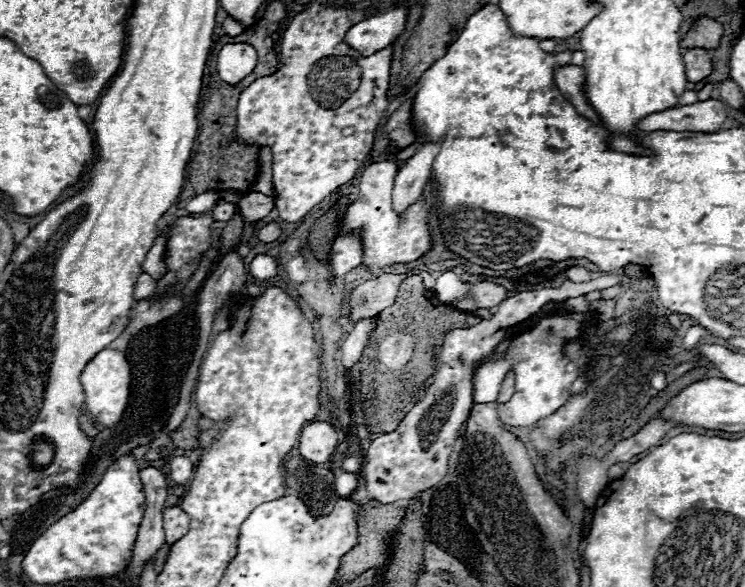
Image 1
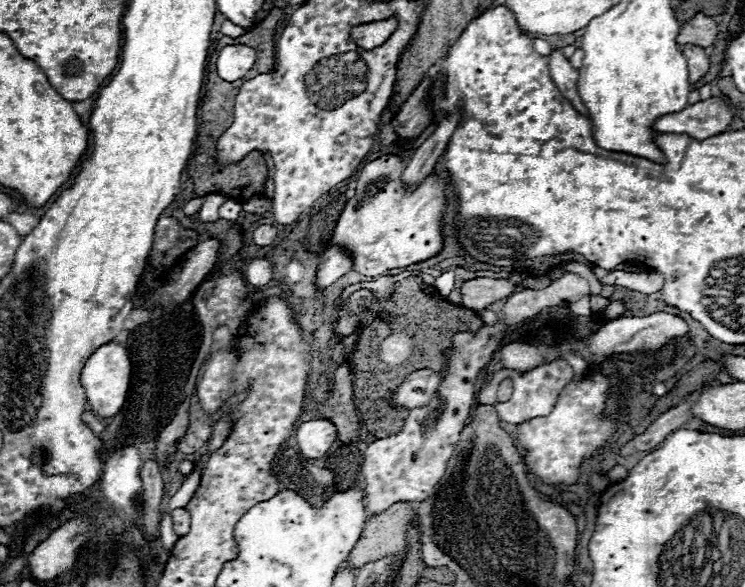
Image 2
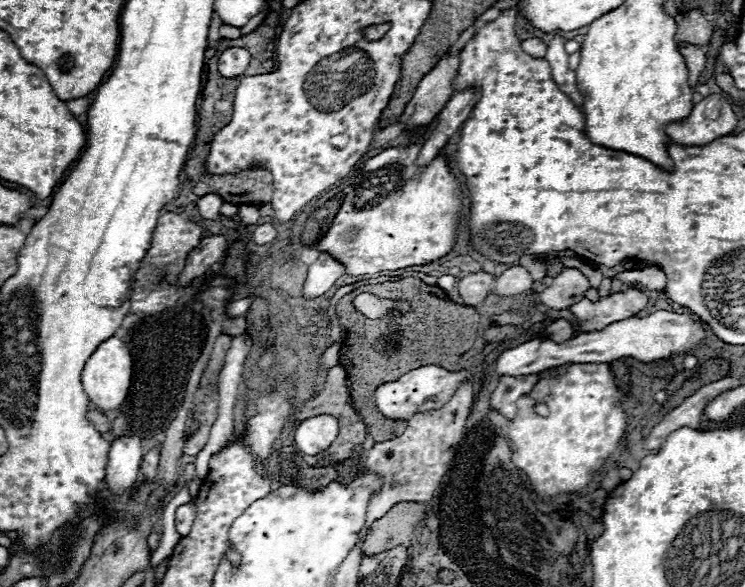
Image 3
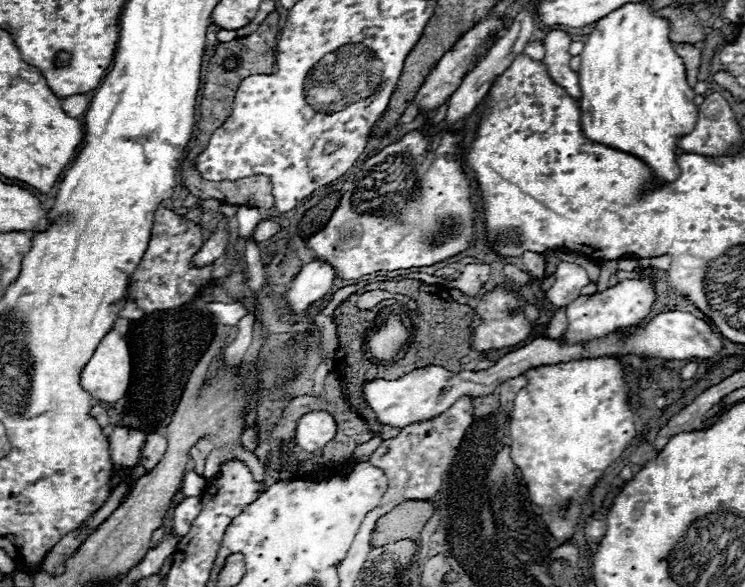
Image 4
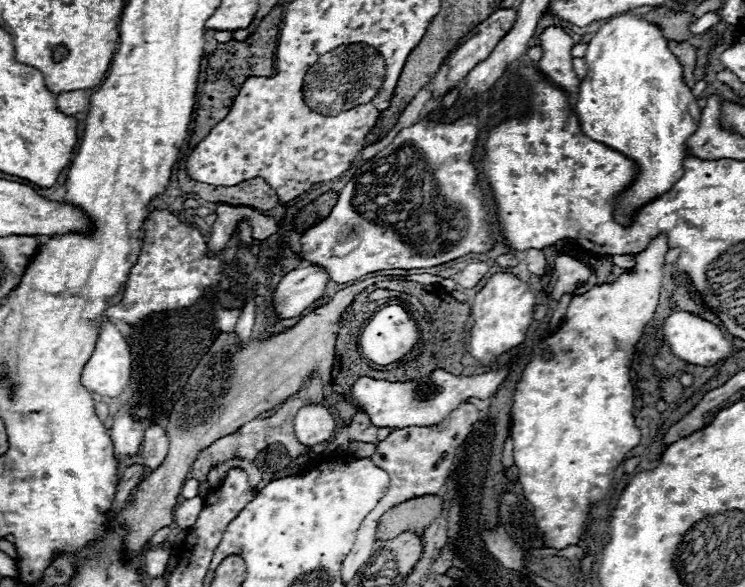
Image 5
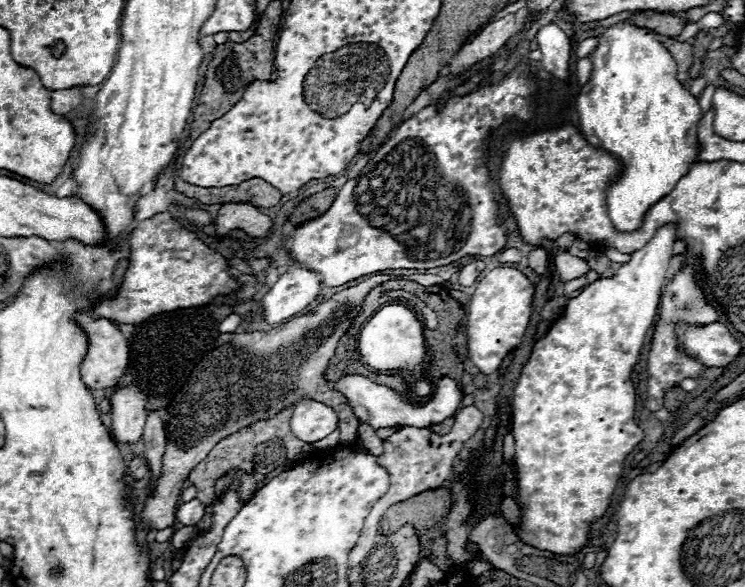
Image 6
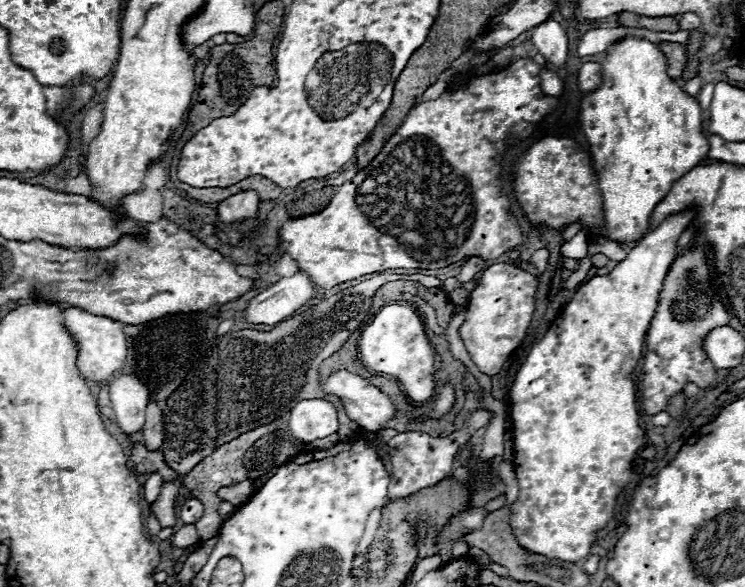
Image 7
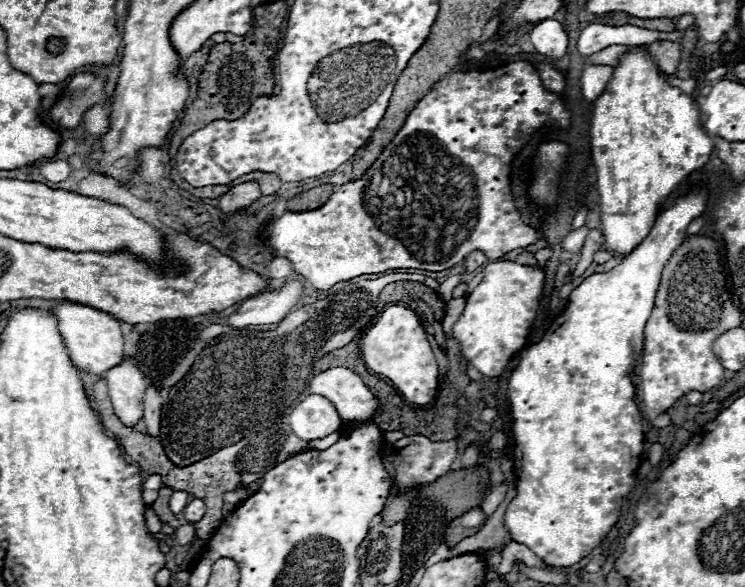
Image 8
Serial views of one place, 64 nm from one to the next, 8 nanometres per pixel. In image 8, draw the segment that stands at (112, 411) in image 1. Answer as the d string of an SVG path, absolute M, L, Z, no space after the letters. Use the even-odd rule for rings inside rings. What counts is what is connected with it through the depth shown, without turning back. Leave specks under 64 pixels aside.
M66 300L54 306L54 314L58 316L58 330L78 370L90 376L104 376L106 370L118 366L124 360L124 334L120 330L120 320L116 320L114 316Z

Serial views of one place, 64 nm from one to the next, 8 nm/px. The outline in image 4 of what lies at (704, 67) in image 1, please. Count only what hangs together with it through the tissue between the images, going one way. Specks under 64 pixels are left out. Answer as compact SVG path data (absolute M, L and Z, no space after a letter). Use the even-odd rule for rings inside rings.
M674 44L674 50L676 54L682 58L684 66L686 66L686 78L688 78L688 84L694 88L698 78L698 68L700 68L700 50L692 44Z

